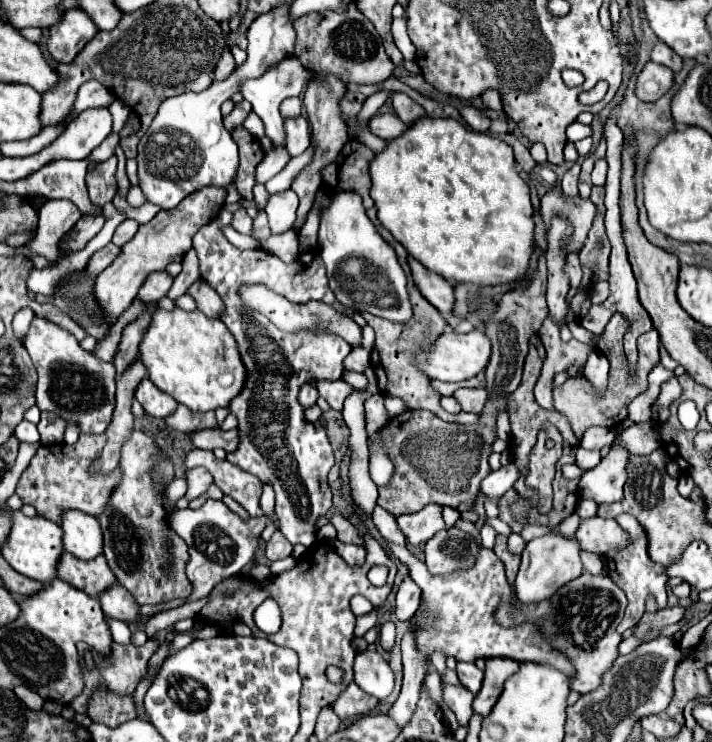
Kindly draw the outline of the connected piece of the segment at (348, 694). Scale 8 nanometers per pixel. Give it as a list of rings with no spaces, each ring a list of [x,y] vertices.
[[[350,683],[348,689],[342,693],[342,697],[338,697],[338,701],[332,705],[334,713],[342,721],[356,721],[364,715],[370,715],[376,707],[378,699],[362,693],[362,689],[358,689],[356,683]]]

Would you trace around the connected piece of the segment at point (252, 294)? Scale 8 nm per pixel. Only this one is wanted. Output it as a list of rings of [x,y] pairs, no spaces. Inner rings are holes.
[[[246,285],[246,287],[240,289],[240,297],[242,297],[242,301],[248,307],[252,307],[258,313],[266,315],[282,331],[300,331],[302,329],[325,330],[340,335],[352,347],[356,347],[356,345],[362,343],[362,329],[350,317],[342,317],[340,313],[336,313],[332,307],[328,307],[328,305],[321,301],[312,300],[307,305],[294,305],[294,303],[288,303],[284,297],[276,295],[274,291],[266,289],[264,285]]]

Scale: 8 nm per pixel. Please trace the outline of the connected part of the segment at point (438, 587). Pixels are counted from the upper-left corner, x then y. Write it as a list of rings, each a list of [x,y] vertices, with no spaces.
[[[390,545],[390,549],[404,565],[408,565],[410,577],[422,589],[420,609],[412,617],[408,631],[414,635],[416,647],[426,661],[430,661],[434,653],[454,657],[456,661],[474,661],[478,657],[508,657],[518,663],[530,661],[550,665],[554,669],[560,669],[568,677],[574,675],[570,661],[566,661],[562,653],[550,649],[550,645],[542,641],[542,635],[532,623],[504,629],[494,621],[492,613],[496,605],[502,601],[502,597],[506,601],[510,599],[510,585],[506,581],[504,565],[494,551],[482,549],[474,569],[468,569],[466,573],[454,573],[454,577],[434,577],[428,573],[426,565],[408,549],[394,545]]]

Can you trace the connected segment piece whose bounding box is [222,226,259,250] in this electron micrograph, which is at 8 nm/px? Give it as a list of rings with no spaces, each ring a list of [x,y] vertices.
[[[227,226],[222,229],[222,232],[226,239],[241,250],[255,249],[259,247],[259,244],[250,236],[238,233],[232,226]]]

